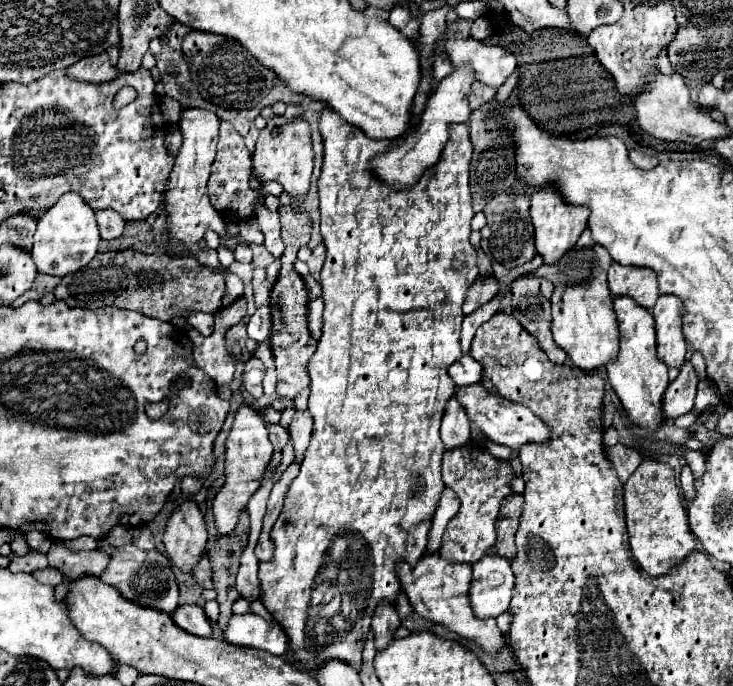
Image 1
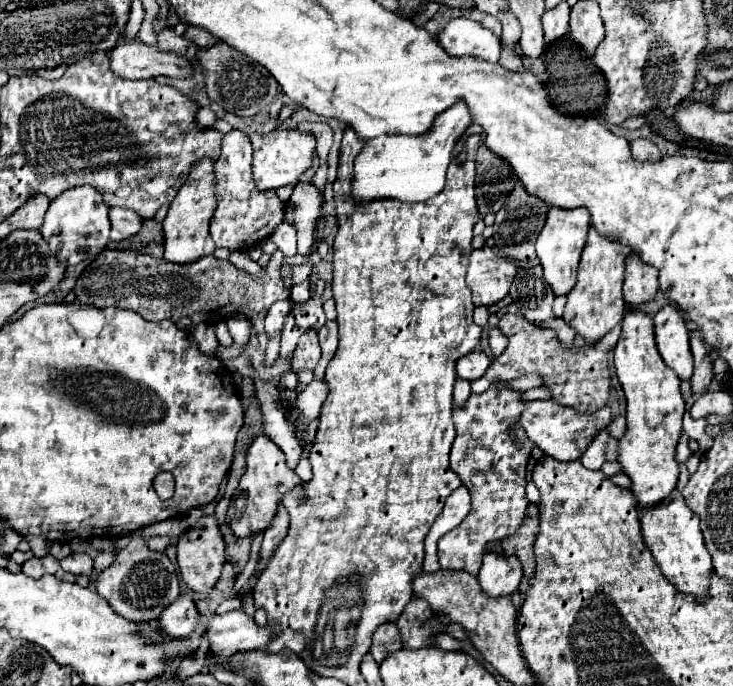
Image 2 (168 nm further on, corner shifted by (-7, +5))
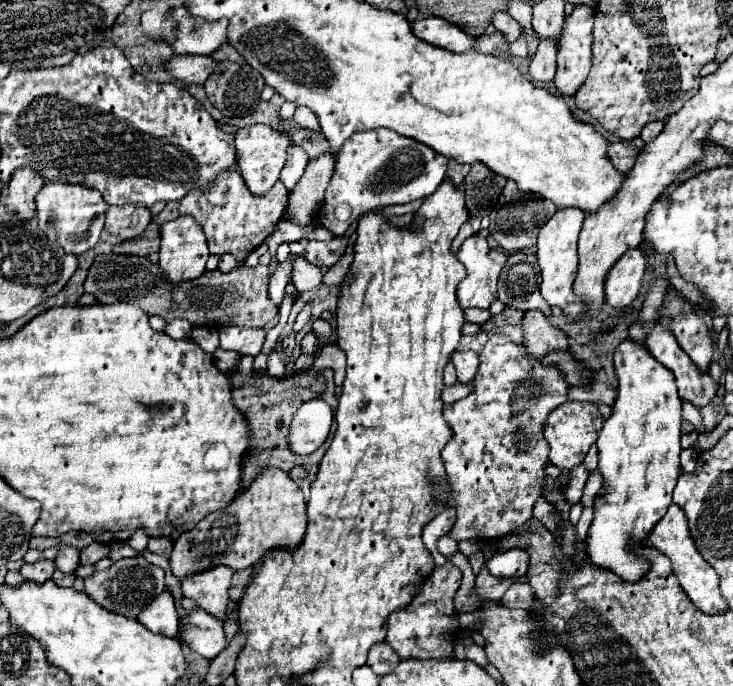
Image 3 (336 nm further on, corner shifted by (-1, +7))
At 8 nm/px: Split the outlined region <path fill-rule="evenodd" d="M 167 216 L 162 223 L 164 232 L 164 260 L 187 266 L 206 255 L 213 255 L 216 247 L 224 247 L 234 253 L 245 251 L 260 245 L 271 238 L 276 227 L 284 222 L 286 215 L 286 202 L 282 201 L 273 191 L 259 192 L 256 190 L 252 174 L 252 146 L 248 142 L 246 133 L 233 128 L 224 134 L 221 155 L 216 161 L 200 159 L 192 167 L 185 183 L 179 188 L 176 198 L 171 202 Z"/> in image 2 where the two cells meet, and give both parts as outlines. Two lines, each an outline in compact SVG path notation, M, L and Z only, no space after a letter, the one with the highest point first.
M233 128L224 134L221 155L214 161L213 172L216 207L210 220L210 237L214 245L234 253L249 250L270 239L276 227L284 222L286 202L279 198L275 190L256 190L252 174L252 146L244 131Z
M200 159L192 167L185 183L179 188L176 198L171 202L167 216L162 223L164 232L164 260L187 266L206 255L213 255L216 246L210 237L210 220L215 212L215 175L212 159Z

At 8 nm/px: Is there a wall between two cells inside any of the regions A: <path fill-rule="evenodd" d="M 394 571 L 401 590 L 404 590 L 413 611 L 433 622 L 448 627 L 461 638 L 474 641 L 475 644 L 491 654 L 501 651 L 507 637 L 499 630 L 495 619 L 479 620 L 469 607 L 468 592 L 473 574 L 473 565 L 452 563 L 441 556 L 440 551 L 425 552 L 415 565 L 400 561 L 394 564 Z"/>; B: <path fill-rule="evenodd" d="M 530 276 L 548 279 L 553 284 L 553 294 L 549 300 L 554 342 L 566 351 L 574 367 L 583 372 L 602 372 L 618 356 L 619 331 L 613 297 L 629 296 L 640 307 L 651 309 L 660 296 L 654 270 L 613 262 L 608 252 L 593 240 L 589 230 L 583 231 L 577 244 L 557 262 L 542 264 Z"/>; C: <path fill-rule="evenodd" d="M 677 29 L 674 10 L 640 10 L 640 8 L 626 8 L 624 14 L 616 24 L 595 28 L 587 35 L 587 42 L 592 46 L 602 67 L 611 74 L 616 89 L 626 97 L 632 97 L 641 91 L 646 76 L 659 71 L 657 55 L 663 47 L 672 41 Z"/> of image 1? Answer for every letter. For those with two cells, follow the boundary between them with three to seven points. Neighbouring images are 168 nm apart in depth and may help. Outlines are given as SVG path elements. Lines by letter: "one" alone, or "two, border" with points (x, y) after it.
A: one
B: two, border (613, 262), (606, 273), (609, 290), (613, 296)
C: one

